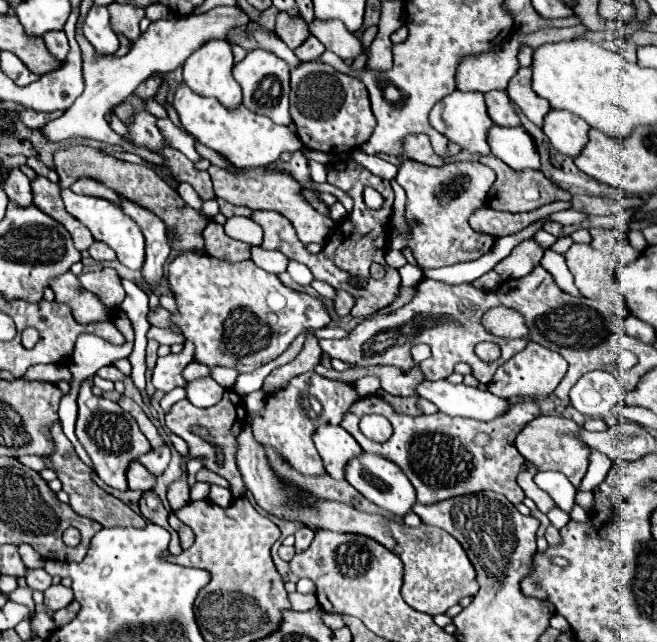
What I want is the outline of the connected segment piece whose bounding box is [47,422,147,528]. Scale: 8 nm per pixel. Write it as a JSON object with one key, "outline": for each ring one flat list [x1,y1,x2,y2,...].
{"outline":[[53,422,51,426,51,440,53,440,53,452,47,456,49,466,57,472,57,478,63,484,63,490,69,494,69,504,71,508,81,514,87,516,99,524,103,524,105,528,115,528,115,526,133,526,133,528,143,528,147,522,143,516,139,516,135,510,131,510,125,502,121,502,119,498,115,498,113,494,105,492,101,486,95,484,93,476,93,468,87,466,75,452,75,446,71,444,71,440,63,434,61,422]]}

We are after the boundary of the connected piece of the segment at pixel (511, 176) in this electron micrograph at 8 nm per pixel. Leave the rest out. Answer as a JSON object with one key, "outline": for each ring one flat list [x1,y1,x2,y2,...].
{"outline":[[483,156,481,162,489,168,493,168,493,172,497,174,497,180,493,182,489,194,487,194,487,204,493,210,501,210,501,212,531,212,543,204,549,204,553,200,571,200,571,194,563,188,559,188,557,184,553,184,543,172,539,170,525,170,525,172,517,172,511,170,505,162,501,162,495,156]]}

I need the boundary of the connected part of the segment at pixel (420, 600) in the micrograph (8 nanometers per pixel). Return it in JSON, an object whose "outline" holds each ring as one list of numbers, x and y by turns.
{"outline":[[243,426,239,438,239,452,237,452,237,466,243,476,245,486,255,496,255,502,281,518,287,520,299,520,301,524,309,526,311,530,317,528,329,528,335,532,355,532,365,534,369,538,375,538,379,544,383,544,387,550,397,554,405,564,405,580,403,580,403,598,405,602,427,614,445,614,451,606,459,603,465,596,475,596,479,586,475,580,475,570,461,548,461,544,447,534,441,528,433,528,427,524,421,524,419,528,407,528,405,524,391,522,379,514,365,514,359,512,347,504,341,502,319,502,311,496,301,496,297,490,287,488,283,482,279,482,273,474,273,470,267,464,263,446,255,442,251,434,251,426]]}

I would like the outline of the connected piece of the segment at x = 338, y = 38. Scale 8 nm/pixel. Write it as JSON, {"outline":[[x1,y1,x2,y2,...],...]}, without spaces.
{"outline":[[315,20,309,24,309,28,311,34,317,36,327,50,335,52,343,60,355,60,357,56,363,54,361,40,355,34,351,34,339,20,329,20,329,22]]}

